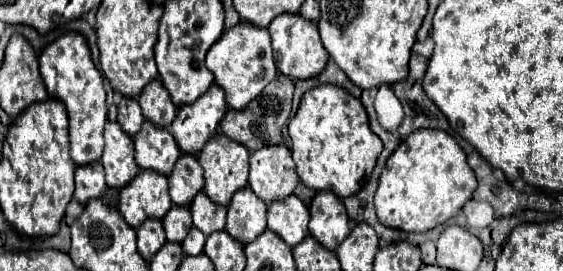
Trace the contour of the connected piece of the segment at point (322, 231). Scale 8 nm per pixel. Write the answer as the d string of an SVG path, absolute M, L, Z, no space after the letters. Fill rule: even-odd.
M318 192L310 204L310 236L334 252L348 234L350 220L342 200L334 192Z

